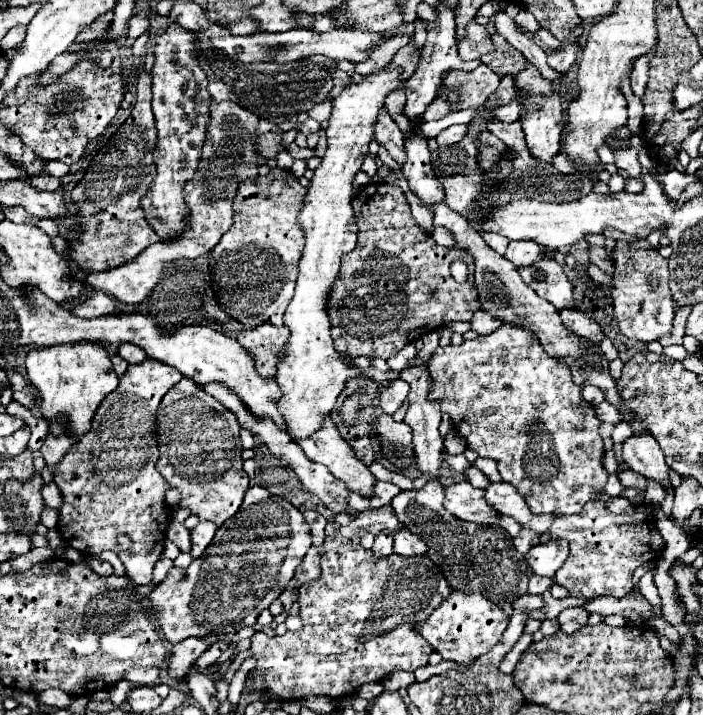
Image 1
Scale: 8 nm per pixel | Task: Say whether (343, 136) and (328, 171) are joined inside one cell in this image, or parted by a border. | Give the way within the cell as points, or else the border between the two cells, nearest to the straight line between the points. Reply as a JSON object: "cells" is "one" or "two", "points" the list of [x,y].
{"cells":"one","points":[[340,156]]}

